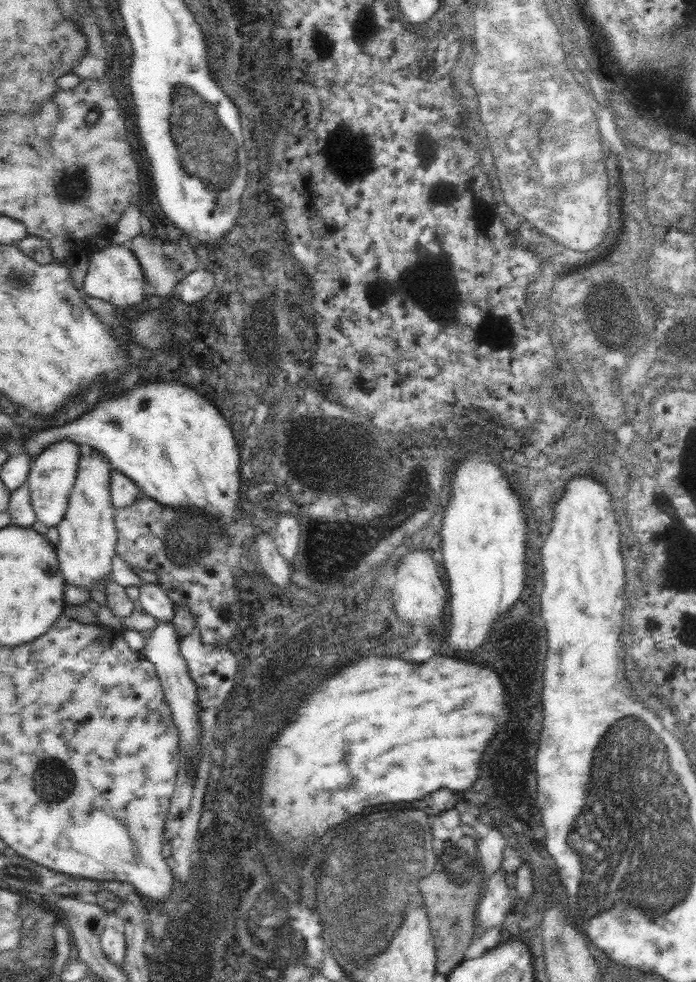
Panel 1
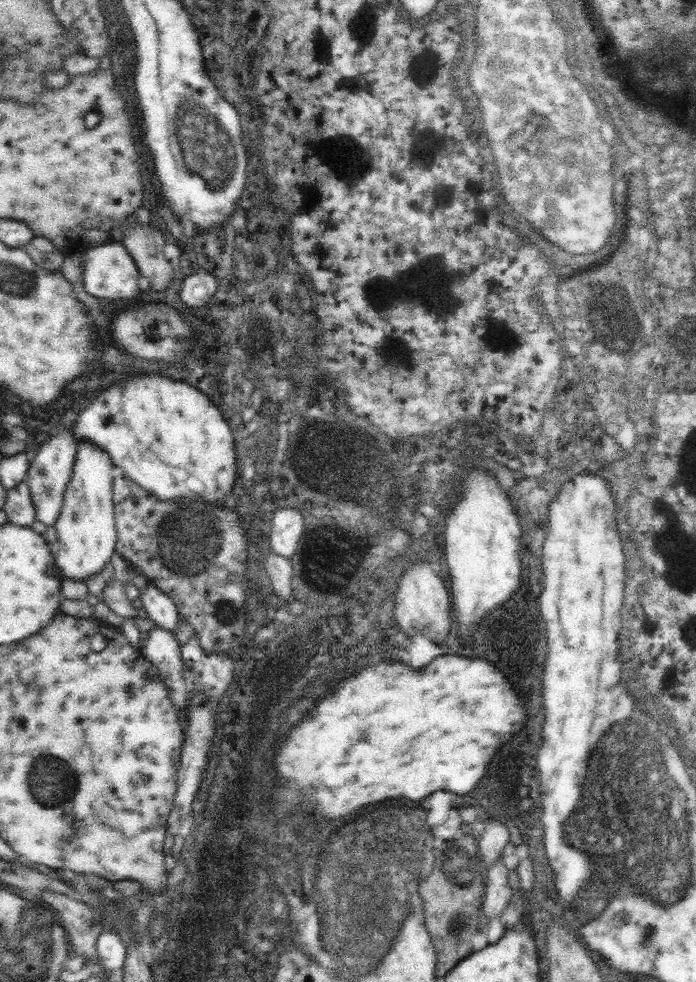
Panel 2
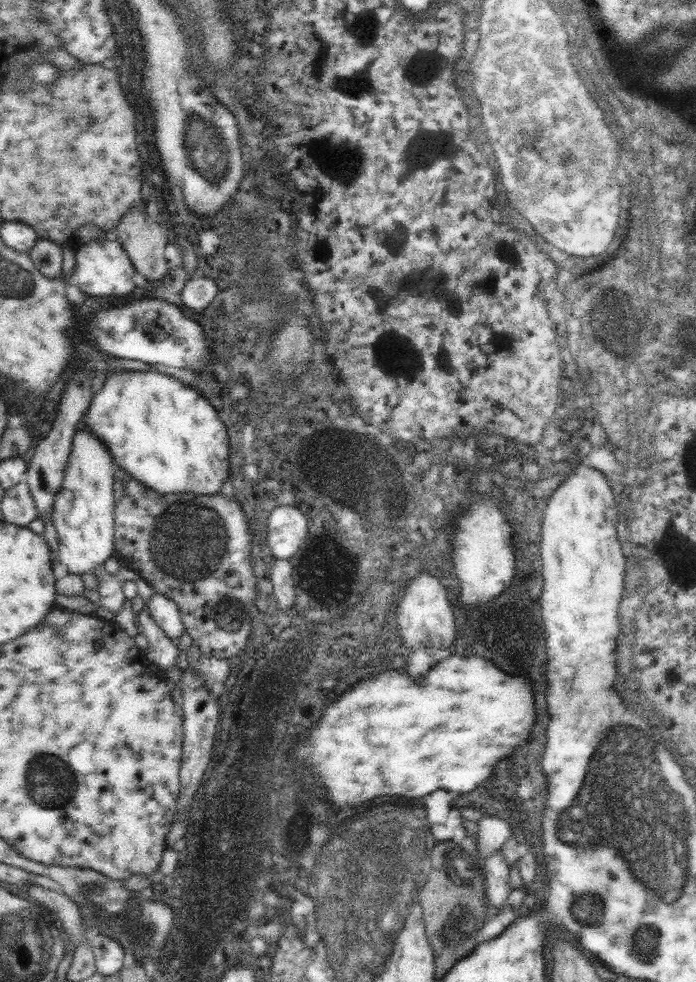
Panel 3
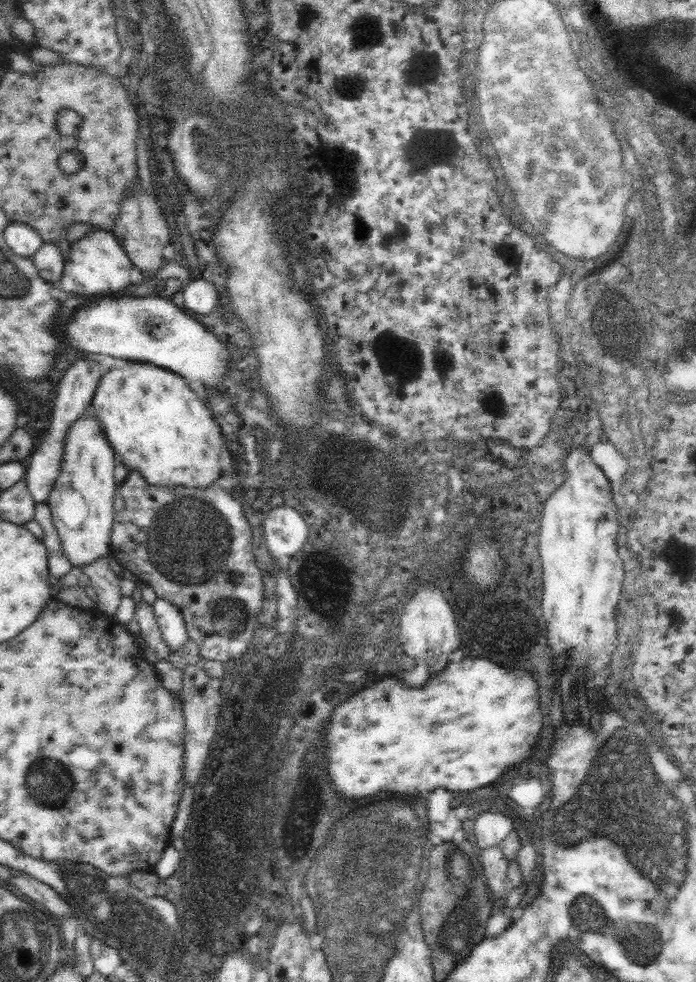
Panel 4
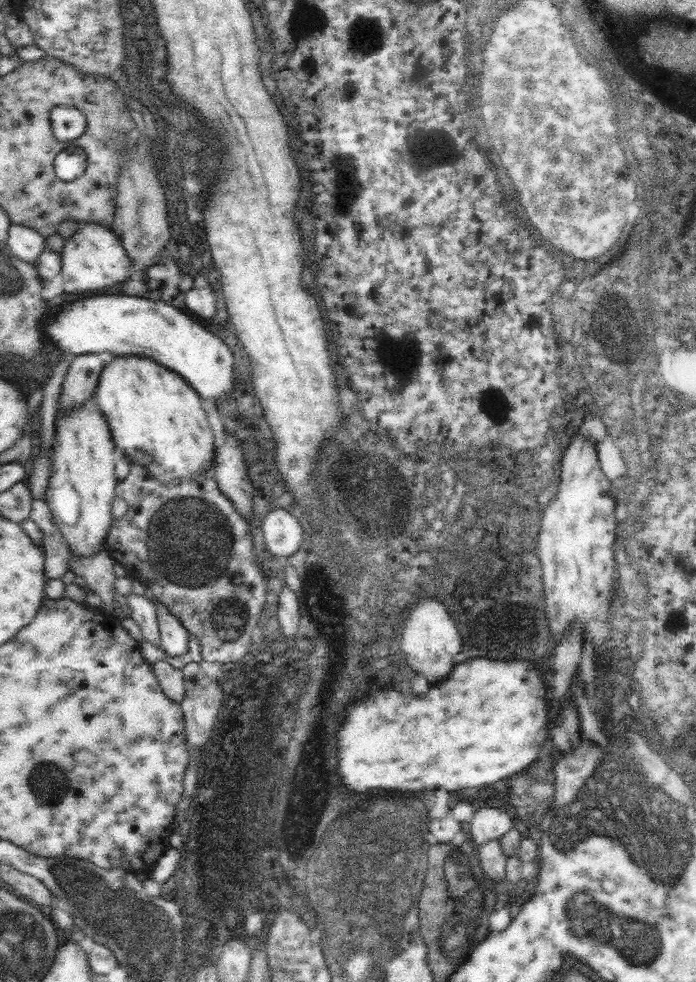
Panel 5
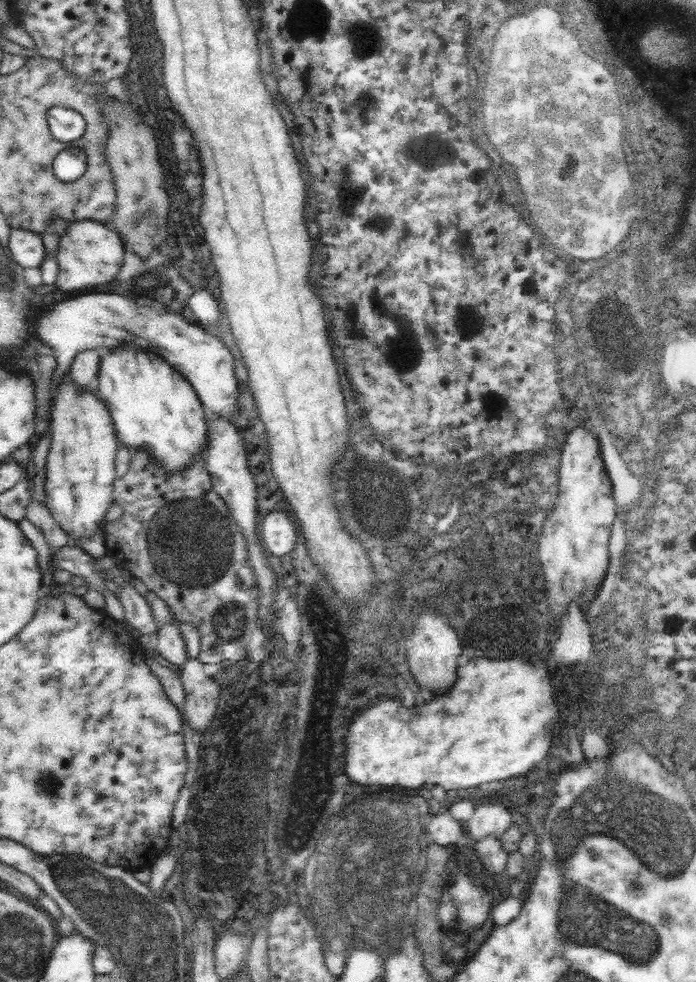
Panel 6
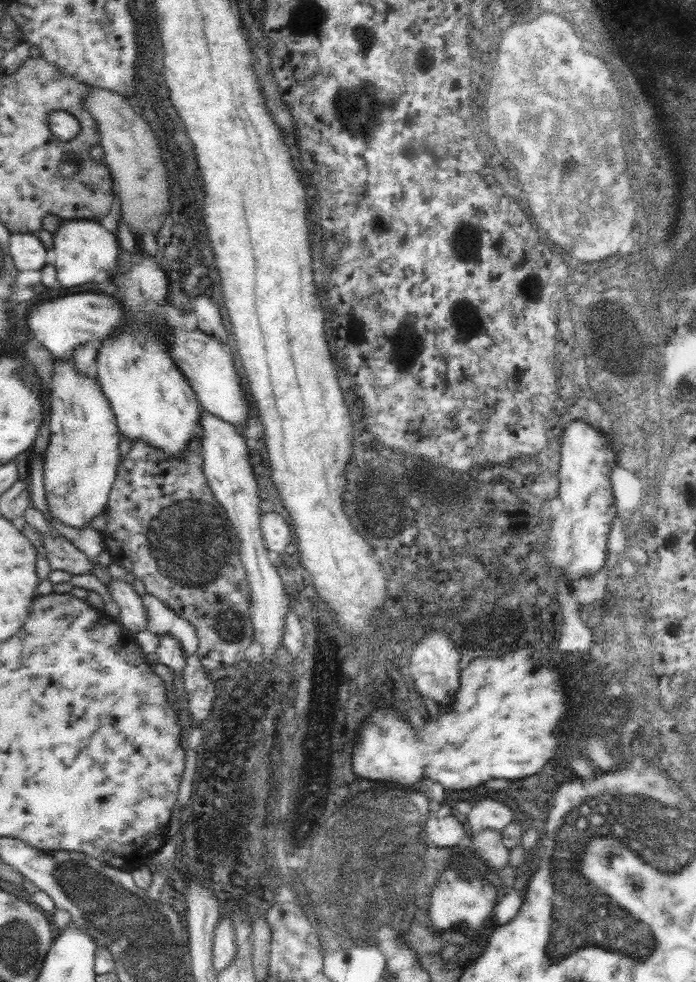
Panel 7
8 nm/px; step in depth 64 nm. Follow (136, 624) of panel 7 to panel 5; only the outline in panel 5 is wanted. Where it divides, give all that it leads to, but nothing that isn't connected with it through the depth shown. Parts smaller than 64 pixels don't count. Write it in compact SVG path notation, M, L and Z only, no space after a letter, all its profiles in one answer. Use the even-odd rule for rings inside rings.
M130 592L125 598L129 606L127 616L130 616L141 628L143 640L159 646L160 632L155 601L133 592Z

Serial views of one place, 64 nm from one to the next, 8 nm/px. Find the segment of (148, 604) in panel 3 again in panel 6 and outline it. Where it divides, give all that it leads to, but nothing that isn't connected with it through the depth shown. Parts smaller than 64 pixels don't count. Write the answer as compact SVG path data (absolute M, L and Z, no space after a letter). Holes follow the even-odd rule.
M168 623L168 625L160 627L156 638L156 650L160 654L160 659L170 666L182 667L189 660L181 628L176 623Z

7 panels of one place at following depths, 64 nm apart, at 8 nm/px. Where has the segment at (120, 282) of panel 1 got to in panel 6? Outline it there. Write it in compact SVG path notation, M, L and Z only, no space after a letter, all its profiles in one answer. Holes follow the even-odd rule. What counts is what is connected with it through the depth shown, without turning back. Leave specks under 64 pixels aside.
M82 220L70 223L64 235L59 236L58 250L54 257L58 261L57 284L65 291L82 290L82 288L94 288L94 286L105 285L105 287L118 276L122 264L124 264L125 242L117 232L106 227L105 223L92 220Z

